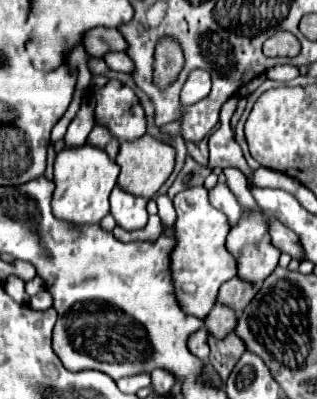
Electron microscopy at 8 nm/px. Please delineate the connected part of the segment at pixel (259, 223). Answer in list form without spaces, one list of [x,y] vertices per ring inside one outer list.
[[[243,212],[243,218],[237,226],[231,228],[227,236],[227,250],[237,262],[237,276],[251,284],[261,284],[277,266],[279,262],[279,250],[271,244],[271,238],[267,234],[267,216],[263,212]]]

